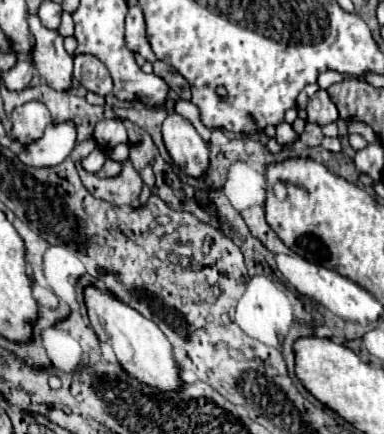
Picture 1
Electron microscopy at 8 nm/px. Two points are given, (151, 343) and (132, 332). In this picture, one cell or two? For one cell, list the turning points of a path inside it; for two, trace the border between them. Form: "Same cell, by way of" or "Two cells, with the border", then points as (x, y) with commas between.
Same cell, by way of (139, 343)

